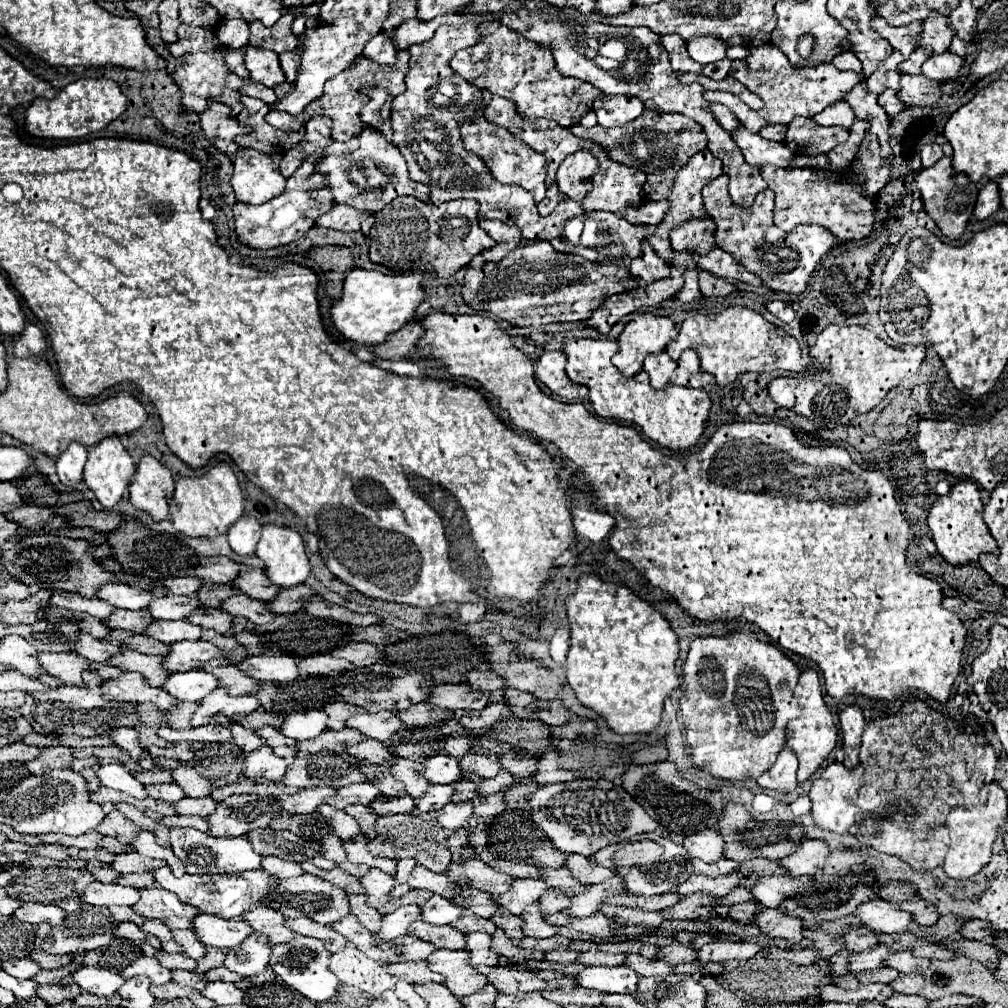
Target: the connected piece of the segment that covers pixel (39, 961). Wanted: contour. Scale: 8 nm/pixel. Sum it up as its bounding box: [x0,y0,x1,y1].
[29,950,71,968]

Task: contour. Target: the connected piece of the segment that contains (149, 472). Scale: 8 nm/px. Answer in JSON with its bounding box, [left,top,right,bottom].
[129,454,173,522]

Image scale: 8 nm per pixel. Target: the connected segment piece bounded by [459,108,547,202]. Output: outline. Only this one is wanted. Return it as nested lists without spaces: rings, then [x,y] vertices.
[[[477,108],[471,116],[467,116],[463,112],[459,114],[461,140],[465,142],[467,152],[479,156],[487,164],[487,168],[495,180],[499,180],[503,184],[517,184],[517,186],[525,188],[527,192],[531,192],[535,196],[535,202],[541,202],[545,196],[545,176],[547,176],[543,156],[535,154],[527,144],[517,140],[511,132],[487,122],[483,112],[479,112],[479,110],[483,110],[483,108]]]

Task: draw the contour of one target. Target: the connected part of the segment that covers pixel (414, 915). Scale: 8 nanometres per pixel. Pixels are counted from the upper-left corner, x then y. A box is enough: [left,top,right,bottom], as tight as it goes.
[373,906,421,940]

